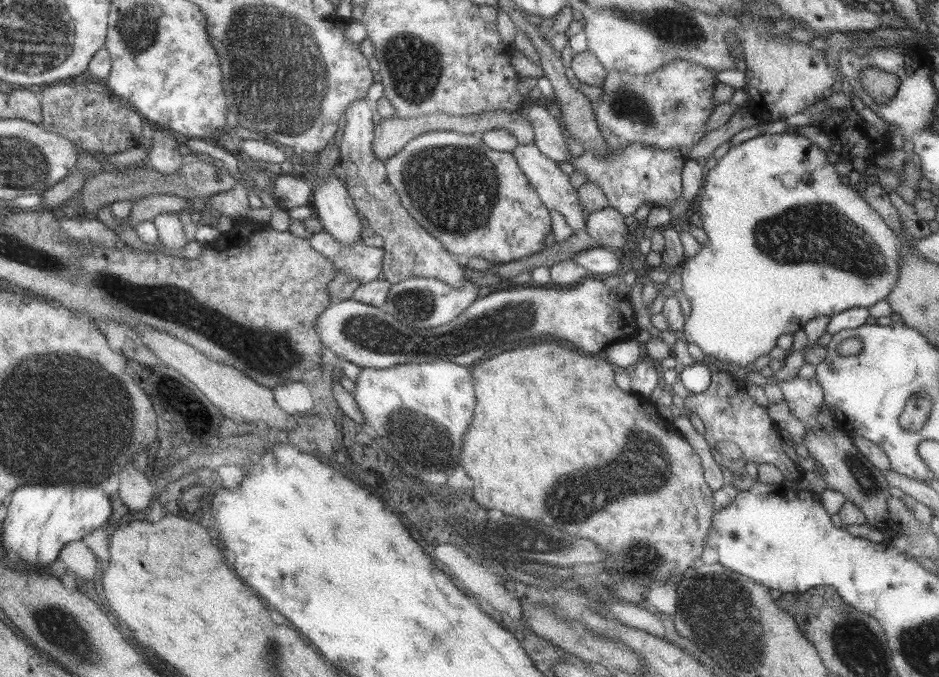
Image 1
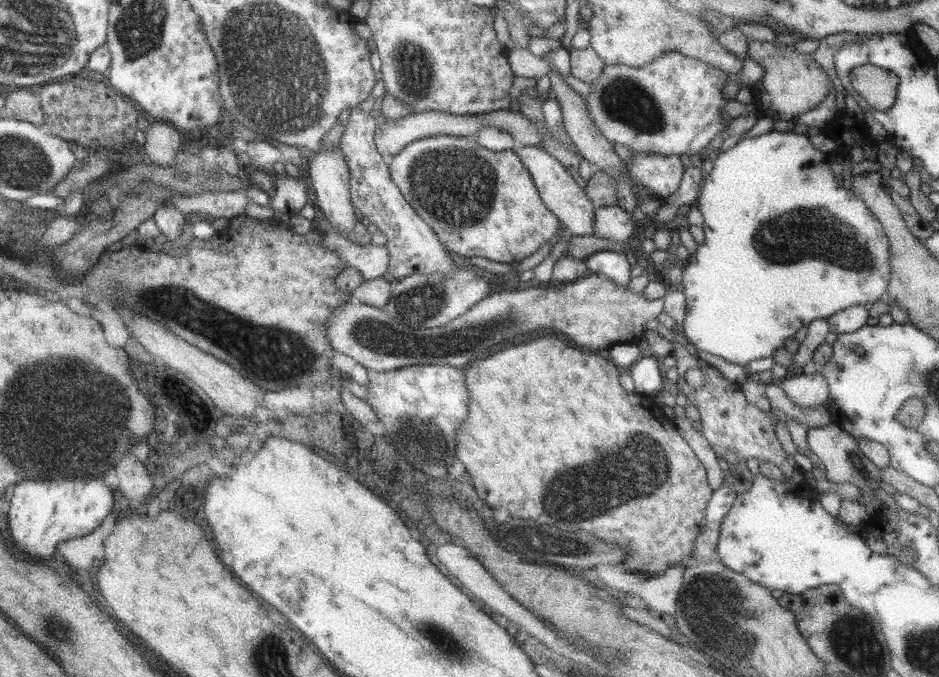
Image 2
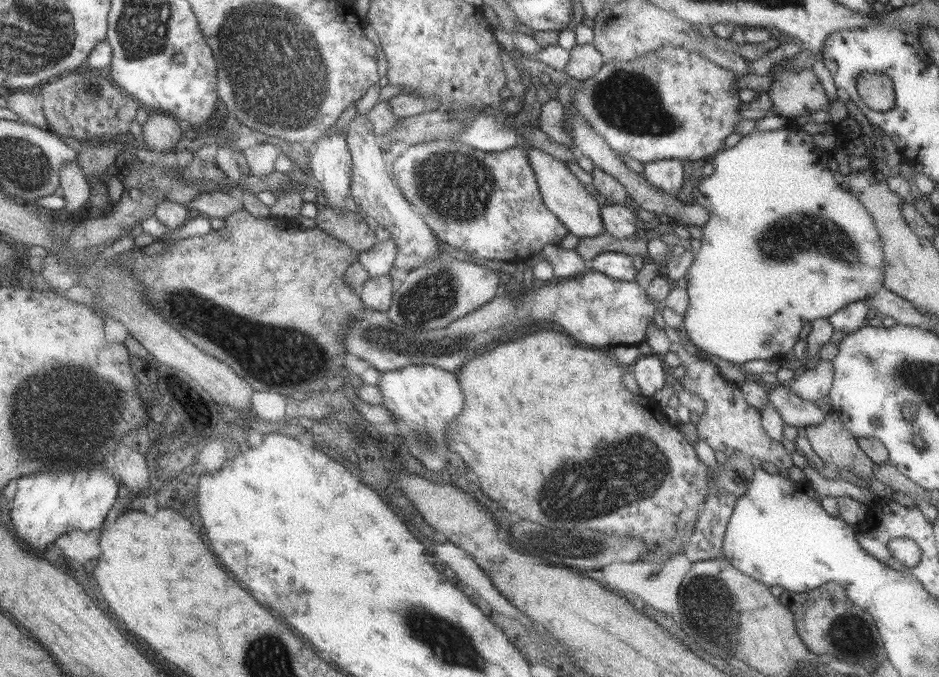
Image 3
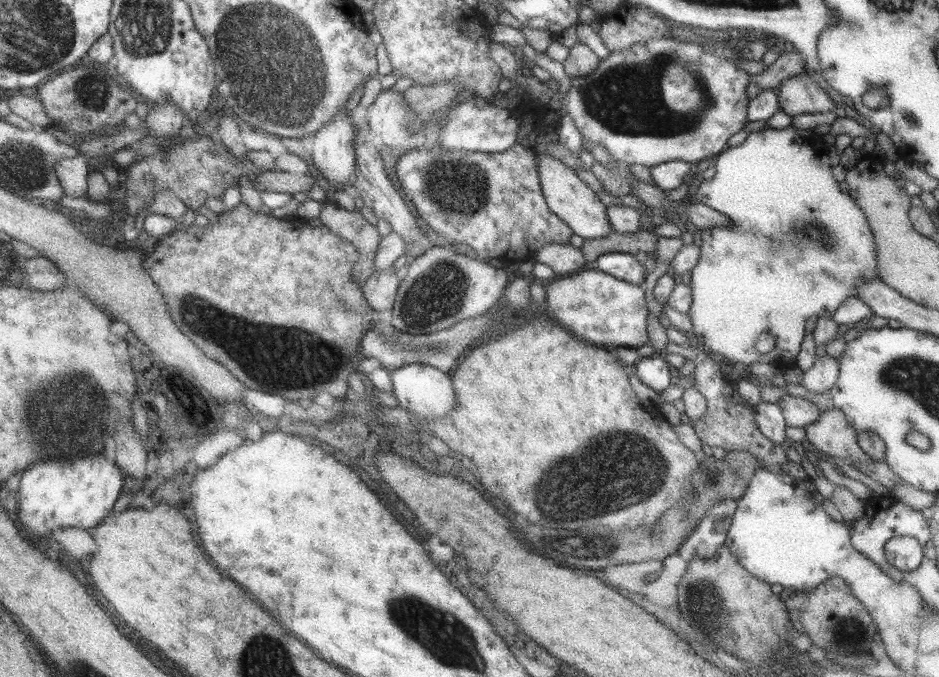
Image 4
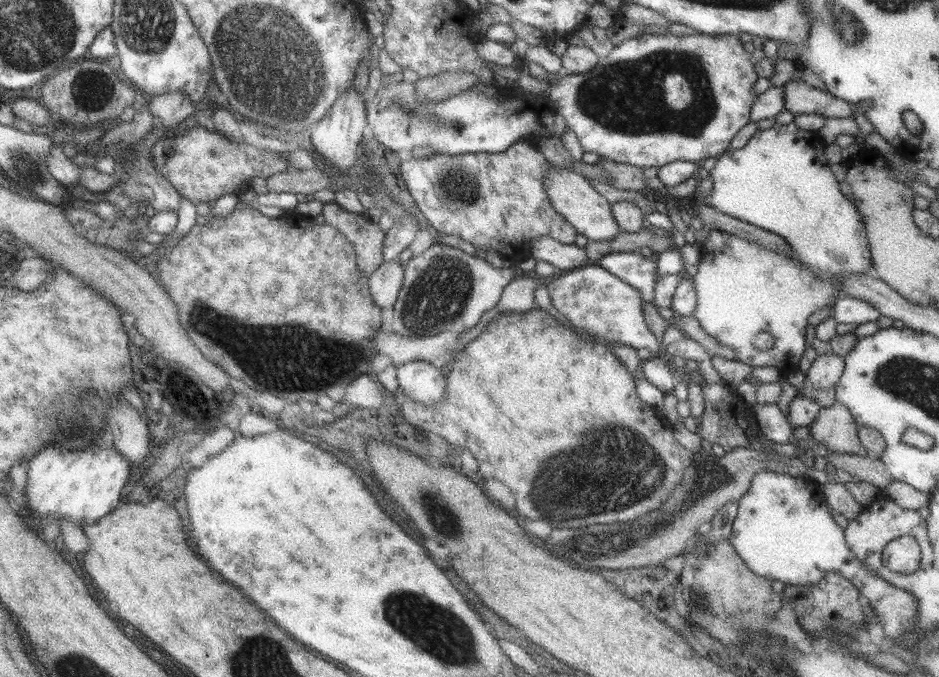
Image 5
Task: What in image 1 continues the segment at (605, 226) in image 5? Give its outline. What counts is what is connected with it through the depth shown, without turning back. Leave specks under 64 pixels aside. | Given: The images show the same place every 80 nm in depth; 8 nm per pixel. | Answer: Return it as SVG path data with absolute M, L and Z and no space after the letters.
M518 144L511 154L517 162L517 167L525 175L527 183L537 194L541 204L548 210L556 210L559 214L562 214L565 222L573 232L579 229L585 231L584 220L586 219L586 214L581 205L579 205L577 190L571 187L568 176L561 172L559 164L549 158L545 158L533 144Z

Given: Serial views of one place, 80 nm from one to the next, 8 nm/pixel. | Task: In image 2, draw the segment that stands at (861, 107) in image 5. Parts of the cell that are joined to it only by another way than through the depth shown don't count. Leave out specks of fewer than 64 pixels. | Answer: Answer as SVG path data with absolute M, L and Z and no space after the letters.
M747 39L746 57L759 64L762 76L750 85L751 103L756 119L769 118L775 121L791 121L793 116L809 112L828 93L828 76L809 53L799 53L793 46L776 45L772 42Z

